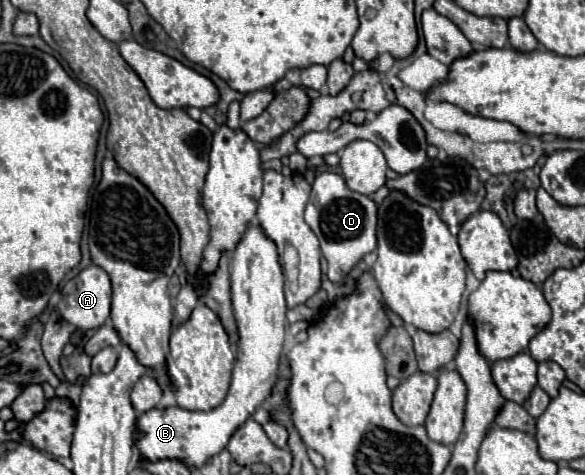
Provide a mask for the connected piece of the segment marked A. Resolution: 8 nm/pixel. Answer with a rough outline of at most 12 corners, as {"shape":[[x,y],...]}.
{"shape":[[89,265],[65,283],[57,311],[75,327],[109,319],[111,279]]}

